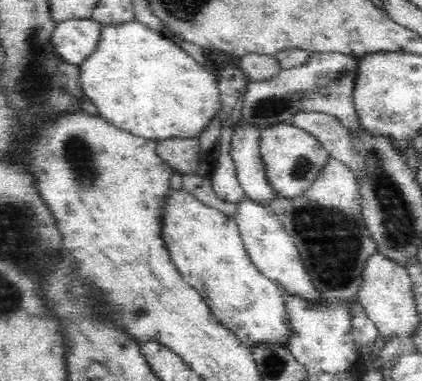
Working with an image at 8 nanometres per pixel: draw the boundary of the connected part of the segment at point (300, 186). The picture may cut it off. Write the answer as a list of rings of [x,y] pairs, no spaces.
[[[278,123],[264,128],[261,134],[260,154],[269,190],[273,192],[274,197],[283,199],[293,199],[303,195],[328,159],[327,151],[315,137],[291,123]]]

